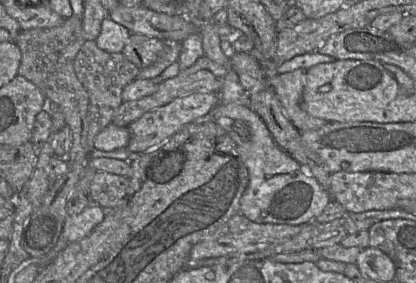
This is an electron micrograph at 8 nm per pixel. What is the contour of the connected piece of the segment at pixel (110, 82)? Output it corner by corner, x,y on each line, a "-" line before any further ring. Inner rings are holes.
85,40
75,56
74,72
89,96
87,144
90,146
90,152
94,149
93,142
96,135
111,124
115,112
123,102
124,88
138,78
139,70
121,52
104,51
92,40

